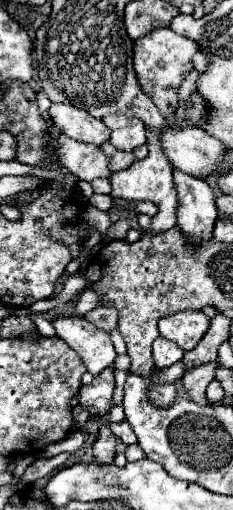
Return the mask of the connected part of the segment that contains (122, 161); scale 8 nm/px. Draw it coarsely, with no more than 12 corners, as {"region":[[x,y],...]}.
{"region":[[110,142],[100,148],[112,160],[112,172],[134,162],[132,152],[118,150]]}

